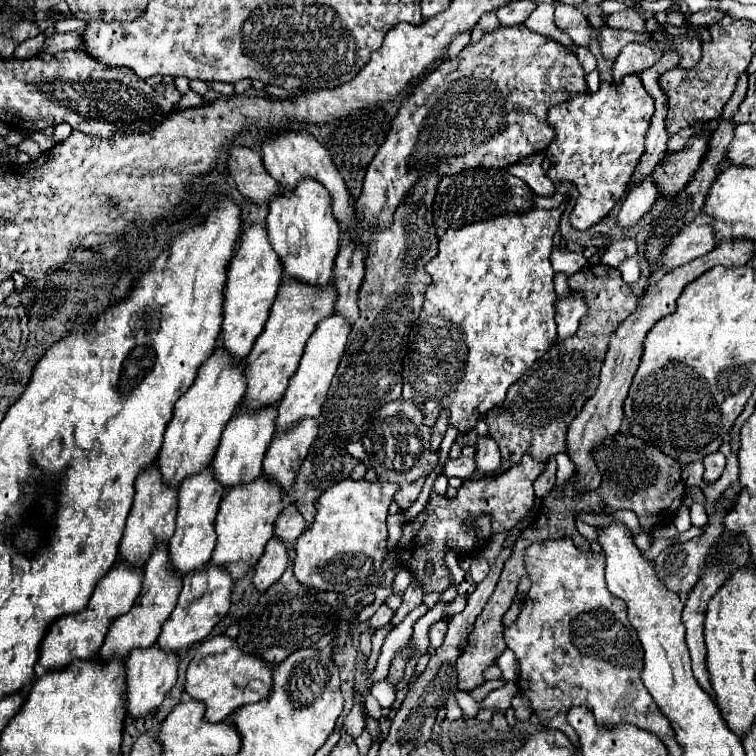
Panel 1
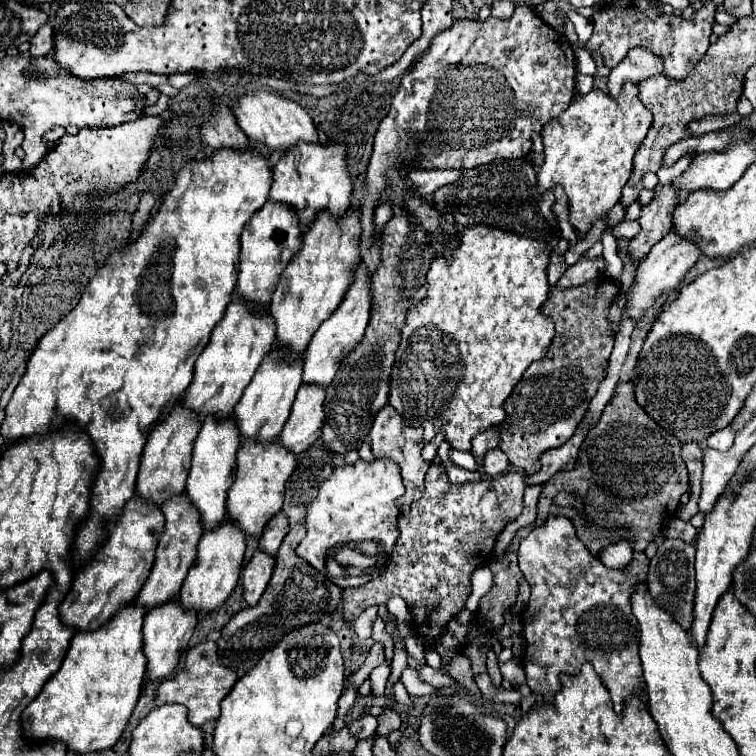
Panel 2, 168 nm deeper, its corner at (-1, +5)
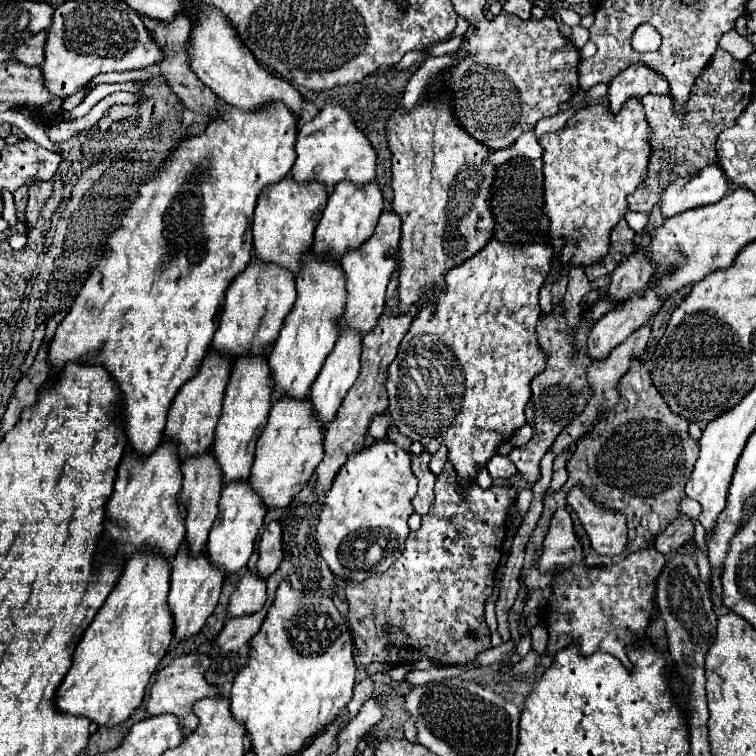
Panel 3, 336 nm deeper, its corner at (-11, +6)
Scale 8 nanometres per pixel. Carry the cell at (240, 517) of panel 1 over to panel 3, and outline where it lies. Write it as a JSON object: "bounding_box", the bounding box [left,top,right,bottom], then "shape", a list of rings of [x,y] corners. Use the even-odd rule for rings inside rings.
{"bounding_box":[249,399,323,509],"shape":[[[309,399],[273,403],[267,425],[257,439],[255,461],[251,467],[249,485],[269,509],[285,509],[291,499],[307,485],[315,467],[323,459],[323,429],[311,415]]]}

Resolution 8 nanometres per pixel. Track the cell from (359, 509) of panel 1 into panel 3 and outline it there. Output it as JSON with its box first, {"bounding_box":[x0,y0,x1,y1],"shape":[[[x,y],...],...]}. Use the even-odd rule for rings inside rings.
{"bounding_box":[317,437,417,581],"shape":[[[387,437],[351,455],[325,493],[317,525],[319,553],[329,569],[345,581],[361,581],[369,575],[387,571],[395,559],[399,559],[399,553],[403,553],[409,535],[407,519],[413,513],[411,499],[415,493],[417,477],[411,471],[411,455],[387,441]]]}

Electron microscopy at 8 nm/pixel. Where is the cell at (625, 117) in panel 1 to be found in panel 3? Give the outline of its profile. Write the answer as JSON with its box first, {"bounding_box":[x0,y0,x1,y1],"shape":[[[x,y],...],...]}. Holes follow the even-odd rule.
{"bounding_box":[539,65,669,265],"shape":[[[629,65],[609,83],[609,107],[603,103],[583,107],[563,129],[539,139],[545,149],[543,185],[547,195],[545,213],[551,219],[549,233],[551,237],[565,237],[569,243],[569,251],[561,255],[563,263],[591,265],[599,261],[607,253],[611,229],[629,211],[627,195],[645,181],[647,161],[651,157],[651,129],[647,129],[643,105],[637,97],[647,93],[669,93],[667,79],[647,69],[647,65]]]}

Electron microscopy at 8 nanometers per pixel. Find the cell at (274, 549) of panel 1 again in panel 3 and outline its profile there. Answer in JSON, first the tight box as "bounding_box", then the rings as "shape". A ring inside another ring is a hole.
{"bounding_box":[227,571,267,617],"shape":[[[249,571],[243,575],[243,579],[237,585],[237,591],[231,595],[227,611],[231,617],[243,617],[261,611],[265,605],[265,595],[267,581],[259,577],[255,571]]]}

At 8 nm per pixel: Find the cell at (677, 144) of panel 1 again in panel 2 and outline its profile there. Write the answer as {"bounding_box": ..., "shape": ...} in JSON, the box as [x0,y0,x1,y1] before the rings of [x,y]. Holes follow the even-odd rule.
{"bounding_box":[689,114,739,136],"shape":[[[729,114],[729,118],[703,118],[703,120],[693,122],[693,126],[689,126],[689,130],[693,130],[695,136],[701,136],[705,132],[719,130],[719,126],[731,126],[737,120],[739,120],[739,114]]]}

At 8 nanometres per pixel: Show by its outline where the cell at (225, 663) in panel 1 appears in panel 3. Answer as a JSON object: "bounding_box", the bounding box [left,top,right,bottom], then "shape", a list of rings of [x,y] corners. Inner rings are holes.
{"bounding_box":[147,653,221,731],"shape":[[[189,653],[183,657],[177,657],[171,665],[167,665],[165,669],[161,669],[157,673],[157,681],[151,687],[149,693],[149,701],[147,701],[147,713],[149,715],[163,715],[163,713],[173,713],[181,719],[181,725],[195,731],[199,727],[199,717],[195,717],[193,713],[193,705],[199,699],[205,697],[219,697],[221,693],[217,691],[215,685],[211,685],[205,679],[205,671],[209,669],[211,659],[207,653]]]}

